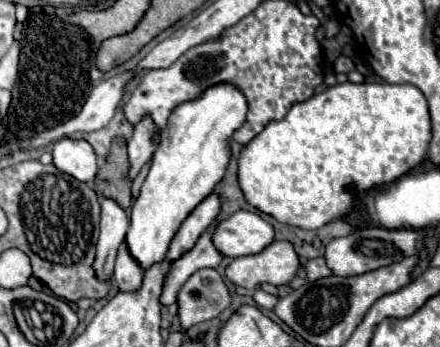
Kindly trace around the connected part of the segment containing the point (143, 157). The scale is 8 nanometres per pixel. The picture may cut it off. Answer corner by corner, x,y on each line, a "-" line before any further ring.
144,115
134,125
134,135
128,141
128,159
130,159
130,179
134,179
144,163
148,163
154,155
154,137
158,133
158,127
152,119
152,115

